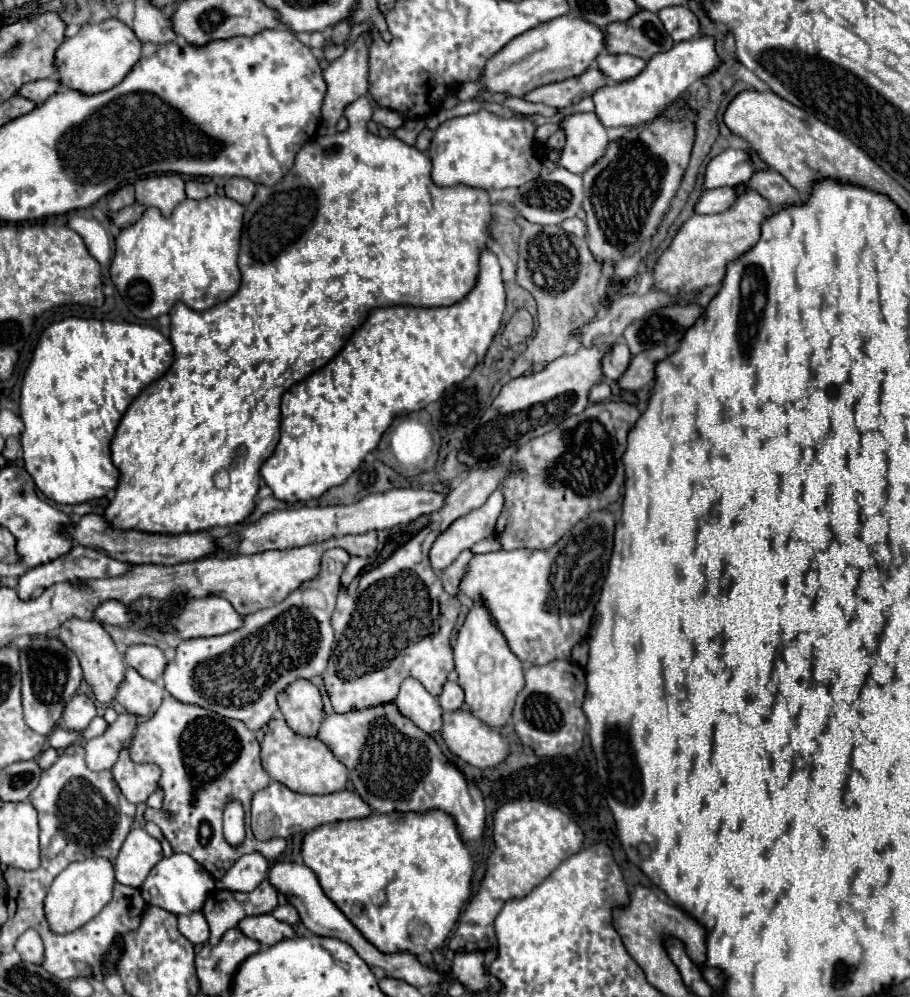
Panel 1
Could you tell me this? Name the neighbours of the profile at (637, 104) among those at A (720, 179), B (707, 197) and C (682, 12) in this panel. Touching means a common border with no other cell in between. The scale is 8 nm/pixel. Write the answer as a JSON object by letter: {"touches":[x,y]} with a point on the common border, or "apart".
{"A":"apart","B":"apart","C":{"touches":[687,39]}}

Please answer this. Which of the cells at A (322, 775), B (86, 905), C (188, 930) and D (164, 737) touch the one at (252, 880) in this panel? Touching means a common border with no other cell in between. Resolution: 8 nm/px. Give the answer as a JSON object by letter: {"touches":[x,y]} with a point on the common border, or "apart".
{"A":"apart","B":"apart","C":"apart","D":{"touches":[244,854]}}

